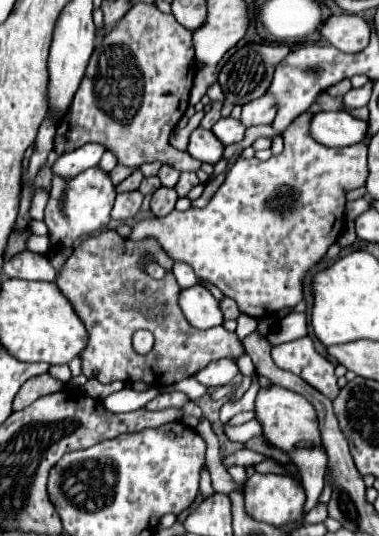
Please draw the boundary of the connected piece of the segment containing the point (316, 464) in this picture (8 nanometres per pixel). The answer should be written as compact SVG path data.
M312 445L312 447L294 447L286 453L296 465L300 465L300 477L306 485L306 511L310 511L324 489L324 473L326 473L326 449L324 445Z

